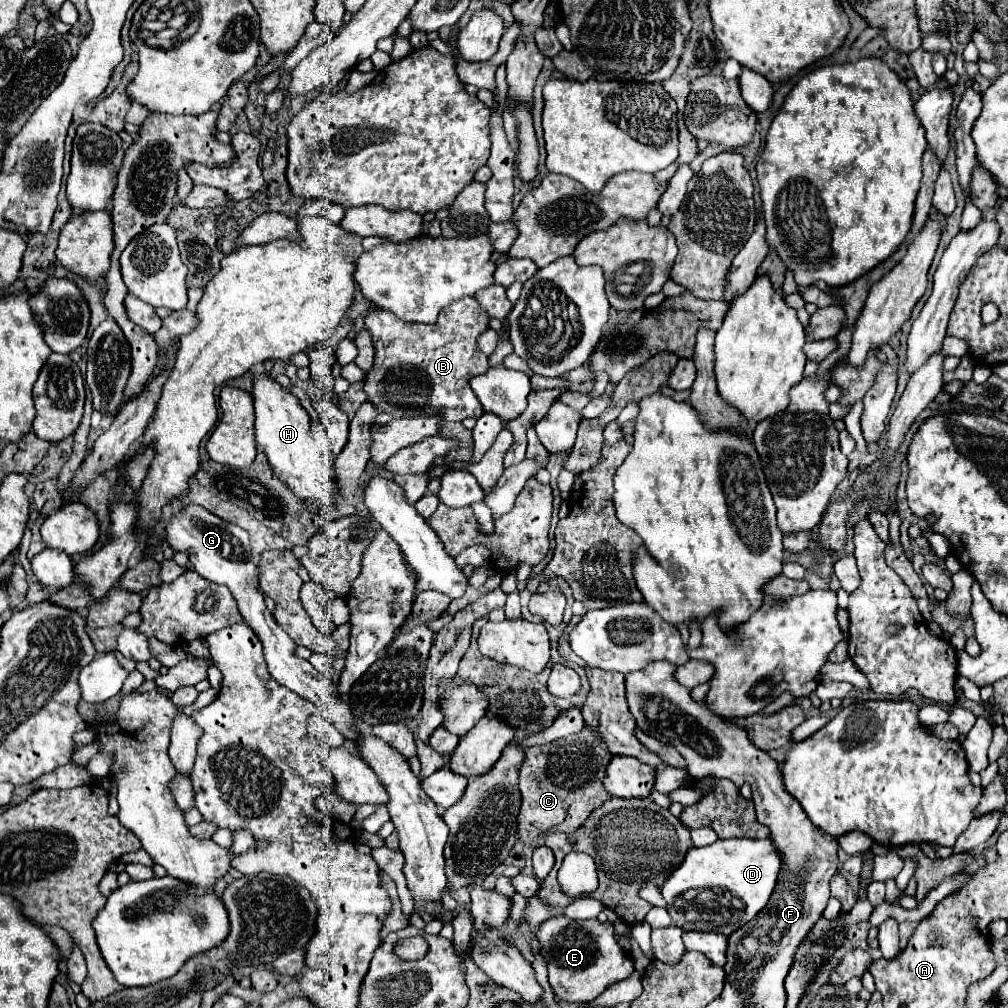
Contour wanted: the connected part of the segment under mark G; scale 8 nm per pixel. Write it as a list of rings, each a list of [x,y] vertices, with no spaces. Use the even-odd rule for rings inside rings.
[[[185,505],[179,511],[175,511],[171,515],[171,519],[167,521],[165,541],[169,543],[169,547],[175,553],[183,551],[189,555],[193,571],[197,571],[199,575],[203,575],[205,579],[209,579],[213,583],[227,585],[231,589],[233,597],[239,603],[239,611],[245,617],[245,623],[251,629],[255,629],[255,633],[259,635],[259,639],[263,643],[269,673],[283,687],[291,689],[297,695],[305,697],[307,701],[315,703],[319,711],[329,711],[333,725],[345,735],[345,739],[355,741],[353,715],[351,715],[349,707],[339,699],[337,685],[325,673],[317,671],[307,659],[301,659],[295,655],[295,647],[297,647],[295,641],[291,641],[291,637],[287,637],[287,633],[275,621],[273,613],[267,611],[265,599],[259,593],[259,583],[257,583],[259,573],[257,573],[257,565],[251,561],[251,545],[249,545],[247,533],[241,527],[231,525],[231,523],[223,521],[221,517],[215,517],[201,505]]]

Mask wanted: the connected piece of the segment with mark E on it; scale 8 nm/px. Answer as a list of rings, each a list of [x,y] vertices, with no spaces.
[[[555,915],[539,925],[537,941],[541,947],[541,955],[547,963],[547,975],[549,985],[553,987],[553,993],[557,999],[567,1003],[589,1003],[593,1001],[607,985],[613,985],[633,973],[633,959],[629,953],[625,953],[617,941],[613,939],[613,925],[611,923],[599,923],[597,919],[589,921],[575,921],[565,915]]]

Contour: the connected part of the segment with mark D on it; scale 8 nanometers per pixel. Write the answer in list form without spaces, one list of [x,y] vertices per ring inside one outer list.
[[[717,839],[707,847],[689,849],[679,869],[675,869],[675,873],[671,873],[671,877],[663,883],[661,895],[667,901],[667,911],[677,927],[685,931],[713,931],[731,935],[767,905],[771,893],[775,891],[781,865],[781,853],[775,851],[775,843],[771,839]]]

